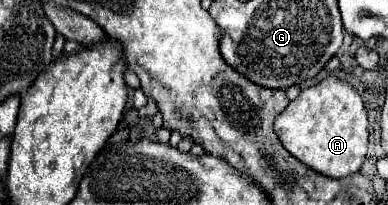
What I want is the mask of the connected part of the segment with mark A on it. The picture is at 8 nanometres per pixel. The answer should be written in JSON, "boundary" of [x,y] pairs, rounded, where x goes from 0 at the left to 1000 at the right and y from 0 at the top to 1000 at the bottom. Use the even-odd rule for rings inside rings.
{"boundary":[[[866,371],[835,380],[753,488],[706,585],[706,644],[737,732],[804,829],[876,868],[928,829],[948,712],[948,566],[923,449]]]}

